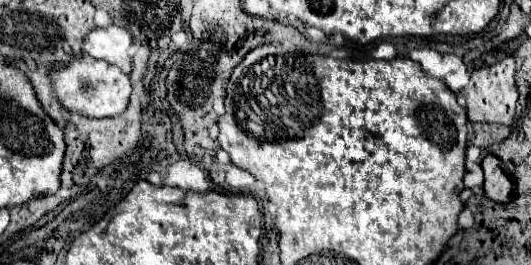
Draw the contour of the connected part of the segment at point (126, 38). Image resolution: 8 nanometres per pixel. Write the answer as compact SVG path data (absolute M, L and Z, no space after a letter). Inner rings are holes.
M110 25L104 29L96 27L82 41L82 49L88 55L92 55L94 59L104 59L120 67L124 73L130 73L132 69L130 45L132 45L132 35L118 25Z

